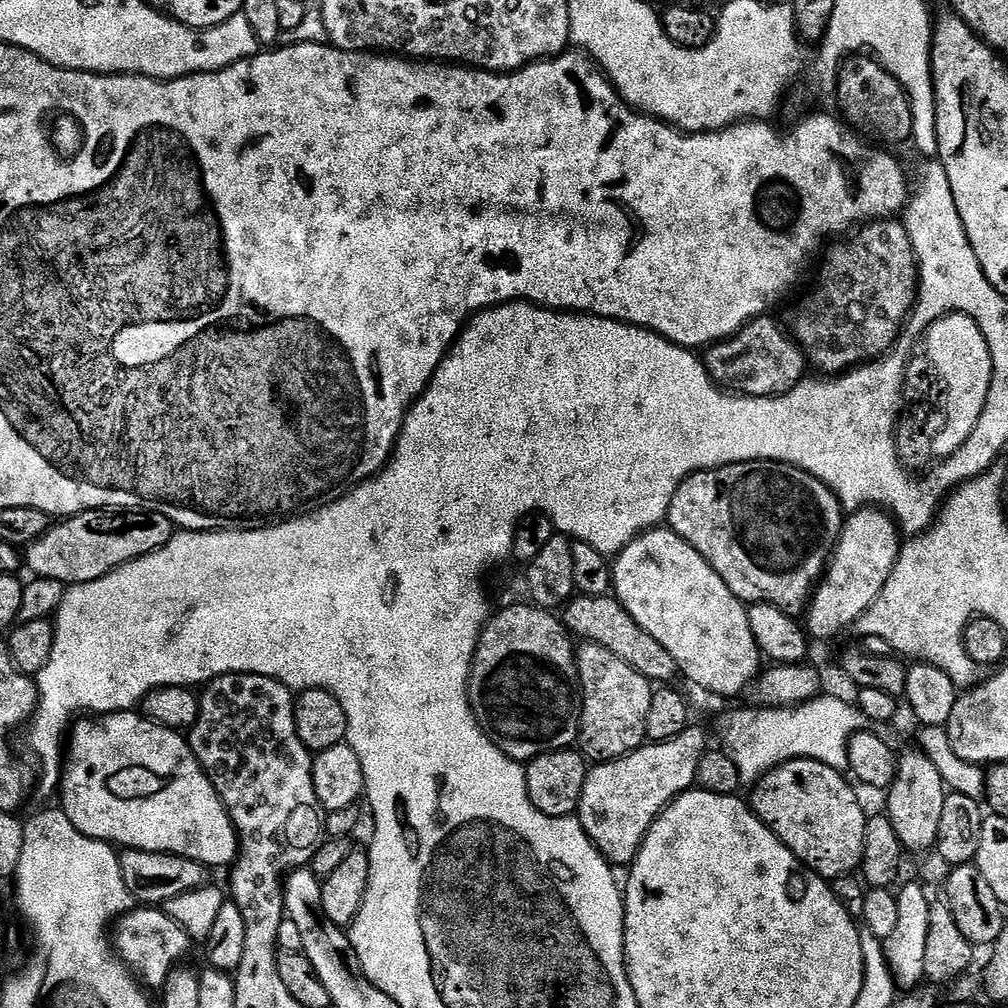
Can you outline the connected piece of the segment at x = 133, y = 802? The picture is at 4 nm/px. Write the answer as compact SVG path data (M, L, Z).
M136 710L109 712L95 718L80 718L71 725L66 740L66 759L58 797L62 815L70 818L82 834L121 849L137 848L185 856L215 870L231 865L238 855L238 833L228 817L220 795L177 729L155 724Z

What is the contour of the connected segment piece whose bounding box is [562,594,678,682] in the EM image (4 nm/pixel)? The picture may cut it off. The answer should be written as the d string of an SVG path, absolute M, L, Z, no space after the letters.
M576 594L563 605L563 612L562 623L573 637L581 636L579 638L581 641L598 644L610 650L610 654L622 658L626 666L634 666L634 670L638 670L638 674L642 674L647 680L672 682L670 680L677 679L678 669L674 658L670 658L666 646L650 638L650 634L646 634L646 630L642 630L642 626L634 622L634 618L630 618L630 614L620 605L615 595L581 596Z

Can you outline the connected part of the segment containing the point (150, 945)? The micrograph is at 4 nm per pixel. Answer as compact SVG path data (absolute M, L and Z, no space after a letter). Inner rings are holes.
M136 906L119 917L114 924L114 951L123 960L128 971L135 974L149 989L163 989L166 978L188 956L194 947L191 936L156 906ZM116 928L116 930L115 930ZM144 980L145 982L144 982ZM152 987L152 988L151 988Z

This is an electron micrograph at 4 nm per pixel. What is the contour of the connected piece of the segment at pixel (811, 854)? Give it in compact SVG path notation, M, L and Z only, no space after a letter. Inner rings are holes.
M787 760L770 769L751 789L750 807L757 820L824 882L855 873L864 857L868 816L847 779L845 773L817 760Z

